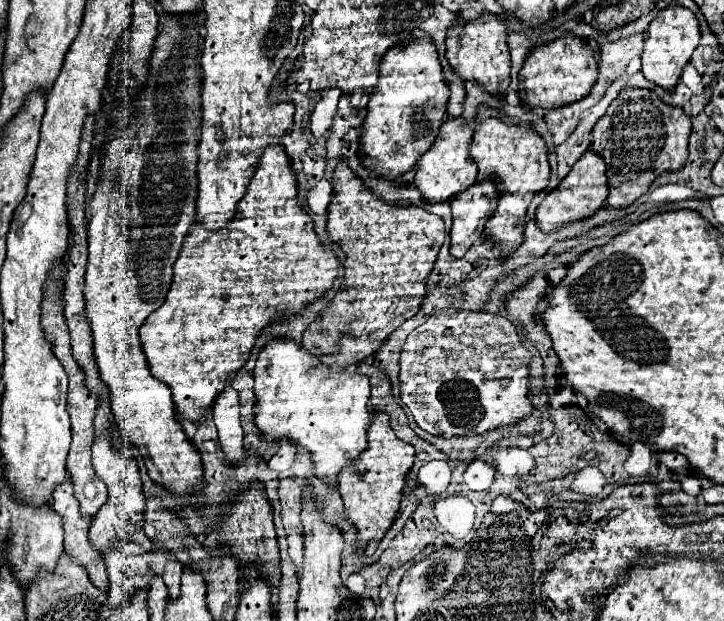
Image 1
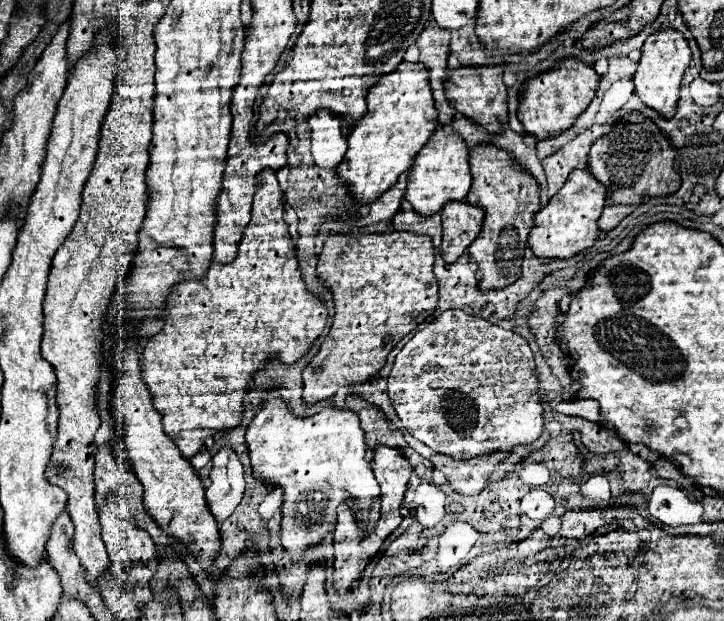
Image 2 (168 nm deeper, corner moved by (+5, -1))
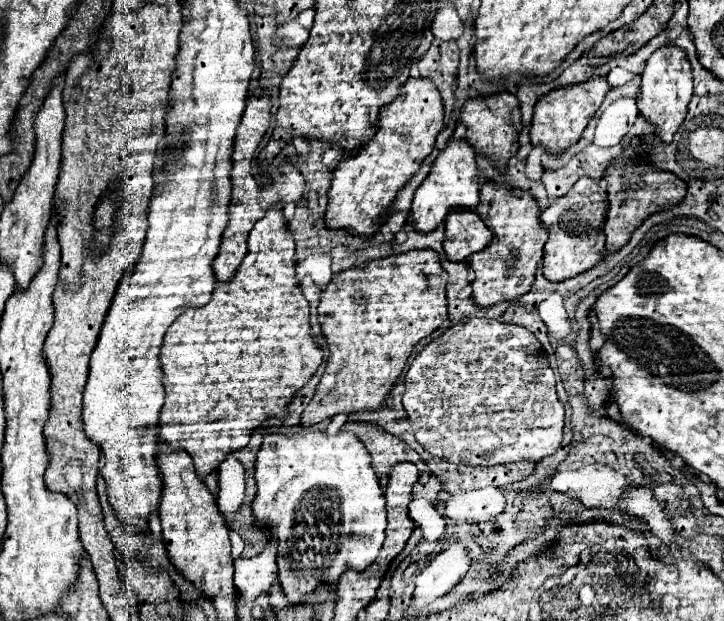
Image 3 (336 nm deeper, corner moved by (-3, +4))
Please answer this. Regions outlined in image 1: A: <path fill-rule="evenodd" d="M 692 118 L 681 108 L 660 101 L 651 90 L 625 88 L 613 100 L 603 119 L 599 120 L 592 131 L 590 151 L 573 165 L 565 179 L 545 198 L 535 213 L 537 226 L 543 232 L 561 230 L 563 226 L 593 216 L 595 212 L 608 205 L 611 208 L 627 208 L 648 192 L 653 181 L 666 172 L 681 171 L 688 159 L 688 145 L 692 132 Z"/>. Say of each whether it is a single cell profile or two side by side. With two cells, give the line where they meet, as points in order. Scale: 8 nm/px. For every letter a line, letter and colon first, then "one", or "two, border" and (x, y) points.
A: two, border (590, 151), (596, 153), (605, 164), (608, 188), (607, 204)

